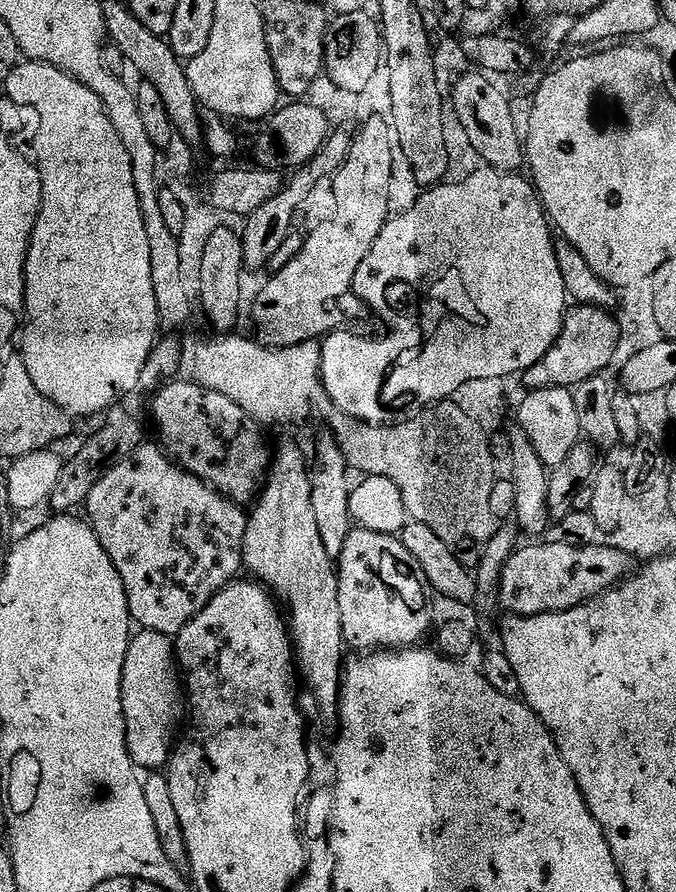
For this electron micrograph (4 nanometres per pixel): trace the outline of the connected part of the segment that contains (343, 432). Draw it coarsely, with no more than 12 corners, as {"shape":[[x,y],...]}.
{"shape":[[455,406],[399,424],[334,408],[349,469],[438,538],[497,533],[486,434]]}

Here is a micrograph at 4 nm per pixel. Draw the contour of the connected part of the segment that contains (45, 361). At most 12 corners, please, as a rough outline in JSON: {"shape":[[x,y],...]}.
{"shape":[[21,62],[42,206],[30,382],[73,417],[162,328],[130,154],[94,90]]}

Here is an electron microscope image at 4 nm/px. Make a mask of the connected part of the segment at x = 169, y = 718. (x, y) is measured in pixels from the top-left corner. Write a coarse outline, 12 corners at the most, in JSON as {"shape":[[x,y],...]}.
{"shape":[[173,637],[129,639],[126,746],[140,770],[174,747],[182,677]]}

